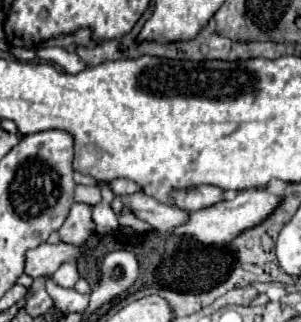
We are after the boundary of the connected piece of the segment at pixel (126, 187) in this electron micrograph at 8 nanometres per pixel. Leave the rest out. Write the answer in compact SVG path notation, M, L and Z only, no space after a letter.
M114 178L114 180L110 180L110 182L98 182L98 186L104 186L104 184L108 184L110 190L112 190L116 196L118 196L118 194L142 192L142 186L136 184L136 182L132 182L132 180L128 180L128 178Z

